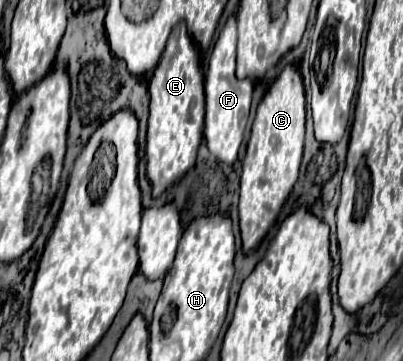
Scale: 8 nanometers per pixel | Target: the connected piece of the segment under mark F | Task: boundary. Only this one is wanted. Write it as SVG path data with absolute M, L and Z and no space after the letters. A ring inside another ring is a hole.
M231 16L215 42L209 60L209 70L205 74L205 104L207 104L205 142L209 152L225 164L233 164L237 160L249 118L251 94L253 94L253 80L239 80L235 76L235 48L237 48L237 22L235 16Z

